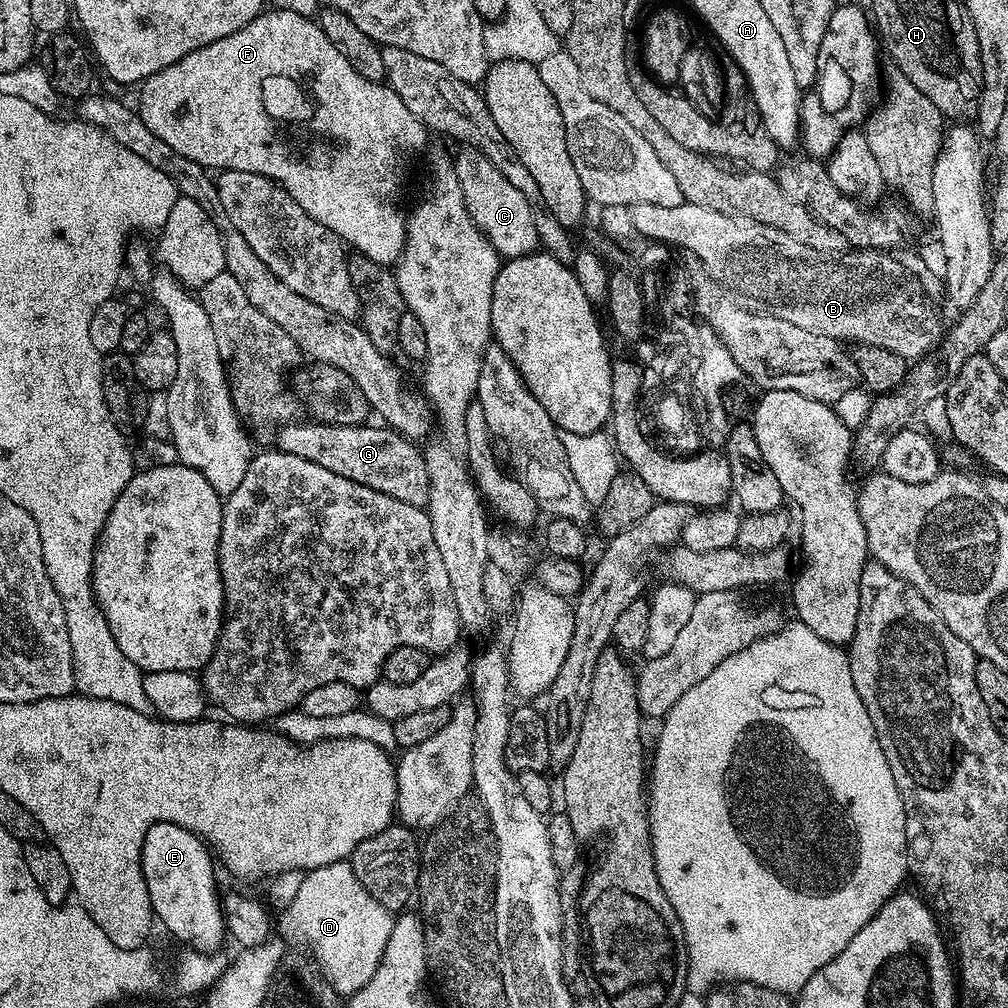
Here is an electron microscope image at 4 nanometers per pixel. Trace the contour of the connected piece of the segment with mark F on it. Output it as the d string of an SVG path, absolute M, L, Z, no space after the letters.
M281 8L265 10L249 24L242 26L242 30L234 30L234 34L218 38L218 42L210 42L210 46L194 50L194 54L186 54L186 58L174 62L174 66L158 70L158 74L142 81L138 91L138 111L142 122L146 122L148 129L153 134L158 134L158 138L162 138L162 142L166 142L170 150L182 154L182 158L190 158L190 162L198 162L209 170L246 170L250 174L262 174L285 188L290 198L294 198L294 202L298 202L298 206L302 206L310 218L332 231L353 253L365 255L371 262L385 266L395 265L400 259L404 252L408 225L405 213L400 213L400 208L396 205L396 176L402 175L407 170L408 163L427 146L430 133L421 120L410 114L409 108L402 103L402 98L398 98L398 94L394 94L387 83L362 78L362 74L358 74L358 70L354 70L350 62L346 62L338 46L334 46L334 42L330 42L330 38L322 34L315 19Z

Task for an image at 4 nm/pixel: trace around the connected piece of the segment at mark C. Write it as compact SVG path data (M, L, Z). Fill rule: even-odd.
M469 147L463 151L455 153L454 163L470 218L501 258L513 260L519 256L531 256L541 247L531 202L516 187L510 186L483 154Z

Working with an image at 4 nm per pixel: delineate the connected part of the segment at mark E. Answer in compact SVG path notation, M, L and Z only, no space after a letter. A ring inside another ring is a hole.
M158 822L150 826L150 830L142 842L140 861L146 890L150 894L153 917L159 923L161 920L165 930L174 939L181 940L189 949L209 954L219 953L221 951L220 943L226 940L224 910L221 897L219 895L216 897L216 872L212 869L214 856L207 843L182 826L170 822Z

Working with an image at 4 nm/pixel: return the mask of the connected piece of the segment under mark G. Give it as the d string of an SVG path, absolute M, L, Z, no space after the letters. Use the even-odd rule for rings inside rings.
M289 422L275 433L275 447L286 454L294 454L294 458L306 458L306 462L314 462L331 470L333 474L342 474L342 478L350 478L362 486L370 486L370 490L378 490L382 494L390 494L390 498L398 498L402 502L410 502L410 506L424 508L430 498L430 474L426 474L424 453L413 441L407 440L399 432L393 432L387 426L368 428L369 426L338 426L337 424L317 424L307 422Z

